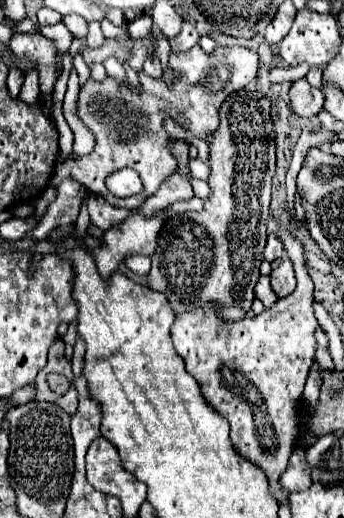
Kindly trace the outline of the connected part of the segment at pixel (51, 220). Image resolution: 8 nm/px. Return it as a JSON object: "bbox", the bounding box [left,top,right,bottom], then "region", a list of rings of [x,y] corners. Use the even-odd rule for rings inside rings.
{"bbox":[27,179,87,241],"region":[[[65,179],[57,187],[55,201],[49,203],[45,215],[27,233],[27,237],[41,241],[41,239],[45,239],[49,235],[49,231],[53,231],[57,227],[71,225],[77,219],[77,215],[79,215],[79,207],[81,207],[81,201],[83,201],[85,195],[87,195],[87,189],[85,187],[81,187],[73,179]]]}

